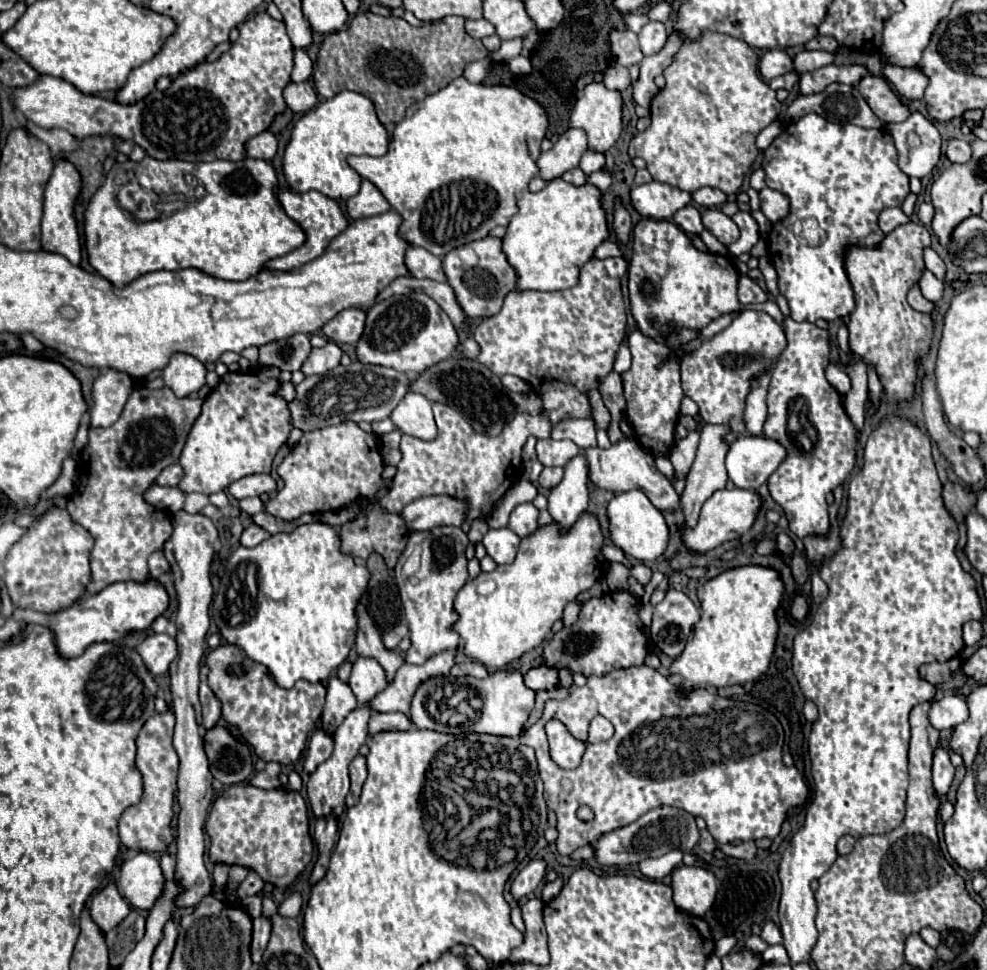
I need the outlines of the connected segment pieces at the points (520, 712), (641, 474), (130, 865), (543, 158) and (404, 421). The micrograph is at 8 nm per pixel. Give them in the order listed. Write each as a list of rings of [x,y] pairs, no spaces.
[[[495,671],[487,679],[463,677],[459,679],[461,685],[471,685],[481,693],[483,709],[477,723],[471,725],[475,733],[489,733],[489,735],[505,735],[505,737],[519,737],[533,705],[535,705],[535,691],[523,683],[523,675],[519,671]]]
[[[621,439],[607,449],[587,447],[587,449],[583,449],[583,455],[585,455],[587,465],[589,465],[589,479],[599,489],[607,489],[613,493],[621,493],[623,489],[641,489],[657,509],[671,511],[677,507],[679,497],[677,497],[671,481],[655,467],[653,453],[643,449],[643,445],[639,445],[639,441]]]
[[[137,853],[133,859],[125,861],[119,873],[119,893],[141,911],[149,911],[163,891],[165,879],[159,861],[151,853]]]
[[[583,129],[565,131],[549,151],[539,155],[537,159],[539,177],[543,181],[561,177],[563,173],[579,165],[579,159],[585,151],[587,151],[587,135],[583,133]]]
[[[409,391],[401,403],[391,413],[391,421],[397,425],[397,429],[405,435],[431,441],[437,437],[437,427],[431,411],[431,401],[427,401],[423,395]]]

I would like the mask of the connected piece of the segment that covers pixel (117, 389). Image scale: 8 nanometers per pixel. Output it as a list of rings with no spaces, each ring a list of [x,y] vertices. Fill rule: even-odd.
[[[107,369],[93,383],[93,407],[89,409],[91,427],[111,427],[133,391],[133,381],[127,373],[119,373],[115,369]]]

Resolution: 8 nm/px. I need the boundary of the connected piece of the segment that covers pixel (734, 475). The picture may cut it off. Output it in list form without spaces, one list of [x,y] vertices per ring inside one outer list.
[[[745,435],[731,443],[725,457],[727,475],[737,489],[757,491],[781,465],[787,451],[767,437]]]

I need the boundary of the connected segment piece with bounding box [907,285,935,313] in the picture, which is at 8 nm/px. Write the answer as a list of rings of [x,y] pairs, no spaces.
[[[913,285],[911,287],[911,291],[907,293],[907,301],[909,301],[910,306],[919,312],[923,313],[931,313],[933,311],[933,303],[931,301],[928,301],[921,295],[921,291],[919,291],[919,285]]]

